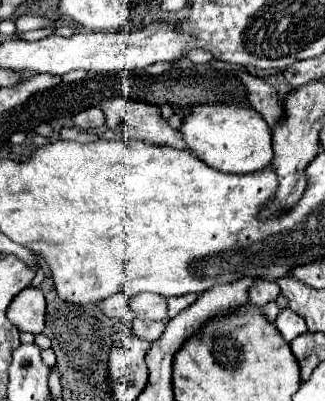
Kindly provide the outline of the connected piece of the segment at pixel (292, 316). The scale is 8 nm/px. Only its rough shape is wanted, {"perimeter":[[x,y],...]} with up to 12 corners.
{"perimeter":[[292,309],[280,311],[274,325],[286,341],[308,331]]}

